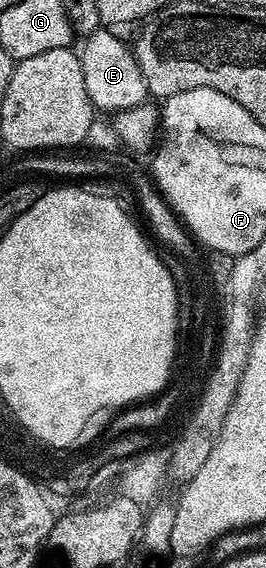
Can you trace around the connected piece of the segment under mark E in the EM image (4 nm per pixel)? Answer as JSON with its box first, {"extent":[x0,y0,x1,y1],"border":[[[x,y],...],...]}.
{"extent":[81,28,148,114],"border":[[[99,28],[92,35],[85,37],[81,43],[84,86],[95,109],[102,111],[103,108],[104,111],[110,112],[109,114],[117,114],[137,104],[147,103],[148,93],[144,76],[129,43],[115,38],[104,28]]]}

